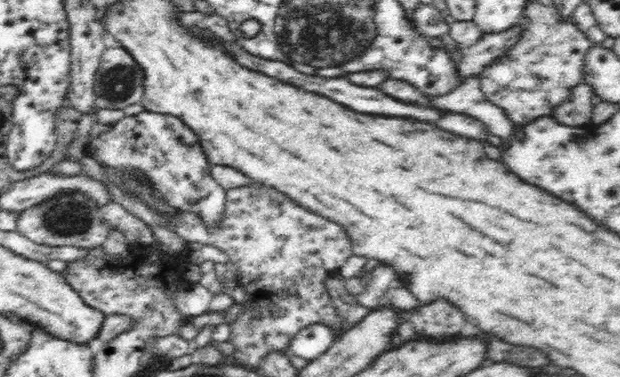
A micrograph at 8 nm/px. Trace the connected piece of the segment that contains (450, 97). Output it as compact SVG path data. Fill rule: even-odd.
M469 76L451 92L443 96L429 97L428 100L445 112L467 114L479 120L487 126L489 132L505 140L509 140L513 132L517 132L513 130L516 126L511 118L507 118L507 114L499 106L485 99L478 76Z

